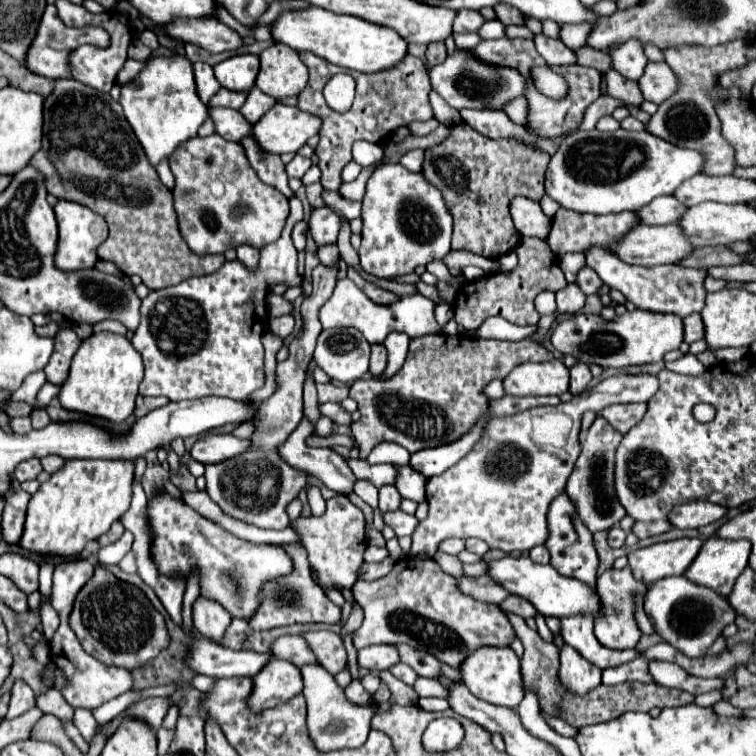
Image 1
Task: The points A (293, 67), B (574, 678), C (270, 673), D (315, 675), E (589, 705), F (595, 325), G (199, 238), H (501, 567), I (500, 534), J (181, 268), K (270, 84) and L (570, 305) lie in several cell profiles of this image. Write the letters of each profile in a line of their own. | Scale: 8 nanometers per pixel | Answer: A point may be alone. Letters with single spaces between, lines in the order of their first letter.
A K
B
C
D
E
F
G
H
I
J
L

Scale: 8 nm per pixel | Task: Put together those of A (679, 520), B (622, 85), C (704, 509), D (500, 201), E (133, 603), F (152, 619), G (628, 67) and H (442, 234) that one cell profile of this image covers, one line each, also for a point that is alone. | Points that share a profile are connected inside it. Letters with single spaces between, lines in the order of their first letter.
A C
B
D
E F
G
H

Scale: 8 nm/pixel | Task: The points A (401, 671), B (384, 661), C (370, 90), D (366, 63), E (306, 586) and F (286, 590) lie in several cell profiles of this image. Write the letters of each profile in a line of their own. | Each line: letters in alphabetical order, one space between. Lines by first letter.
A
B
C
D
E F

